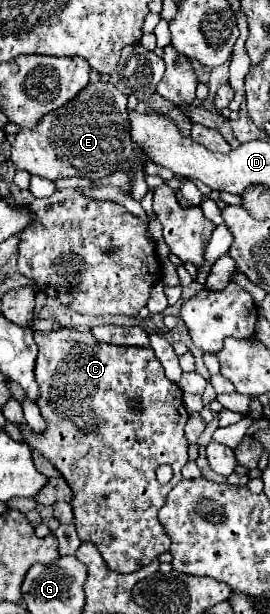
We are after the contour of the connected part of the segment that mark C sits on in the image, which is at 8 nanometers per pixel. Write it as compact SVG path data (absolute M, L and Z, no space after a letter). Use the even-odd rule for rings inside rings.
M70 328L34 332L34 340L38 344L36 382L40 386L40 402L36 404L48 428L44 434L34 434L28 424L20 426L20 430L26 440L56 466L72 488L74 526L80 540L96 544L104 562L114 572L136 572L170 546L170 538L158 522L158 510L164 506L168 492L182 480L180 468L188 462L188 442L184 438L188 412L182 402L182 390L166 378L162 364L150 348L100 344L90 332ZM130 398L140 398L140 414L128 408ZM160 464L170 464L174 468L174 476L168 484L158 484L156 480L156 468Z

